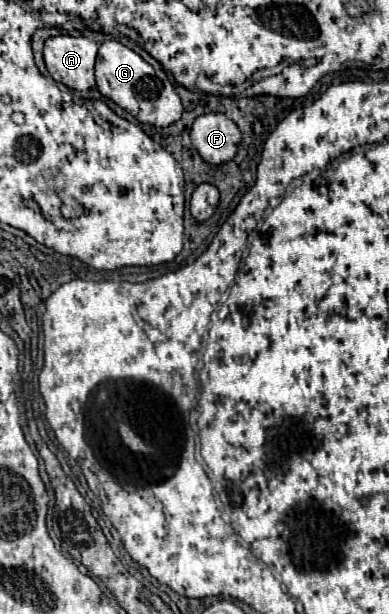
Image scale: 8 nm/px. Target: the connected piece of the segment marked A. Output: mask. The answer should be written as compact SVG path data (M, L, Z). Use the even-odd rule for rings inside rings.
M58 35L44 43L46 69L54 81L64 83L70 89L86 91L96 85L94 61L98 45L86 37Z

